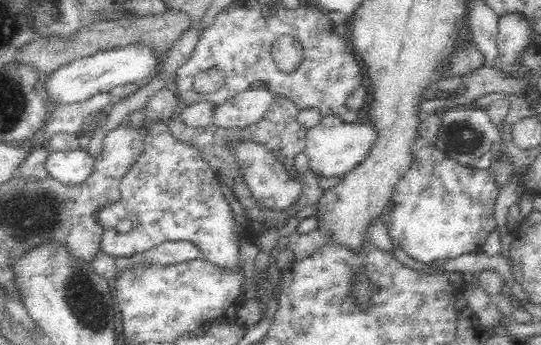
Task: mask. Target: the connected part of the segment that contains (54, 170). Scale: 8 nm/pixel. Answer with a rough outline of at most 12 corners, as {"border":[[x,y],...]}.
{"border":[[87,147],[53,151],[48,173],[77,185],[95,172],[96,154]]}

